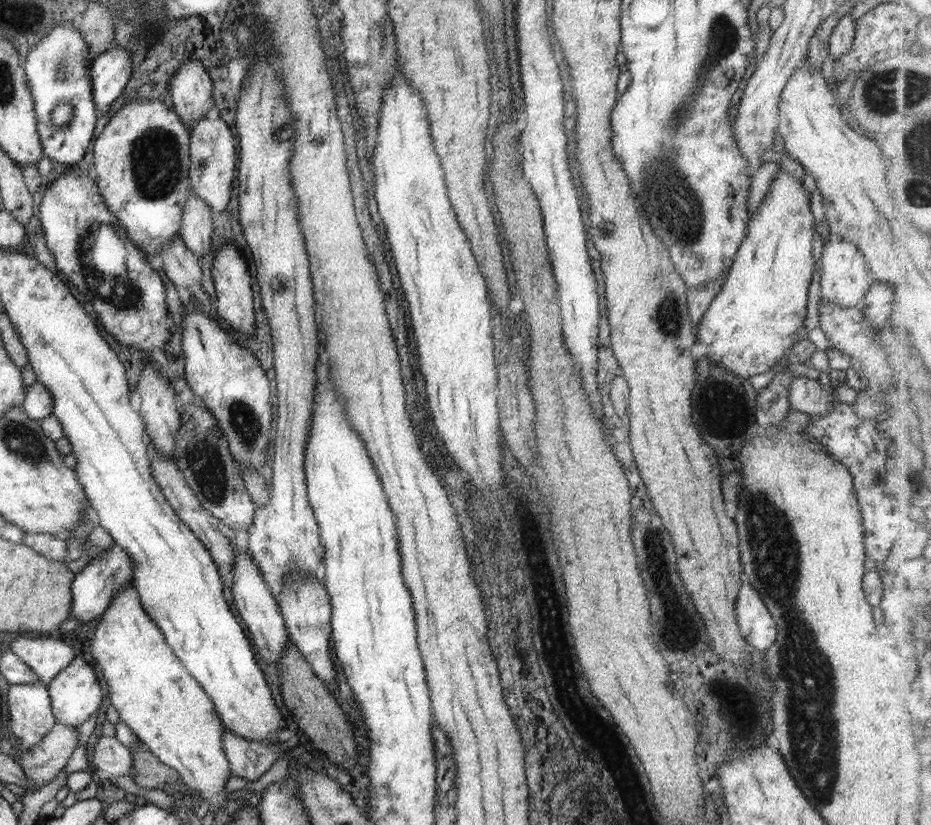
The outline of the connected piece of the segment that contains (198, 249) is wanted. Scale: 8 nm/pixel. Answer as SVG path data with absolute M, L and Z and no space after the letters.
M189 195L184 203L179 235L186 248L199 259L210 253L210 248L212 248L210 242L212 242L214 232L213 217L210 207L199 196Z

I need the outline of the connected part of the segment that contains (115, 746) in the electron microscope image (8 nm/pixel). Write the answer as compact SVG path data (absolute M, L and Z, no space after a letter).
M102 735L92 752L92 762L102 776L134 778L132 753L116 737Z

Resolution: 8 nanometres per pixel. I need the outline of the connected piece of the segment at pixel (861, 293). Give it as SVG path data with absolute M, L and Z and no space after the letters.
M830 233L819 260L821 301L836 304L842 308L857 307L858 302L864 299L870 290L870 285L875 281L875 276L868 270L866 258L862 251L858 250L855 244L847 241L843 236Z

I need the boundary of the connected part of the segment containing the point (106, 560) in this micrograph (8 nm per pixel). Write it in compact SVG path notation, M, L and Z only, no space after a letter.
M113 544L100 558L94 558L87 564L77 567L77 578L72 585L73 602L70 607L71 618L77 618L81 624L89 620L100 618L101 614L108 608L114 595L133 584L134 569L131 558L125 550Z

